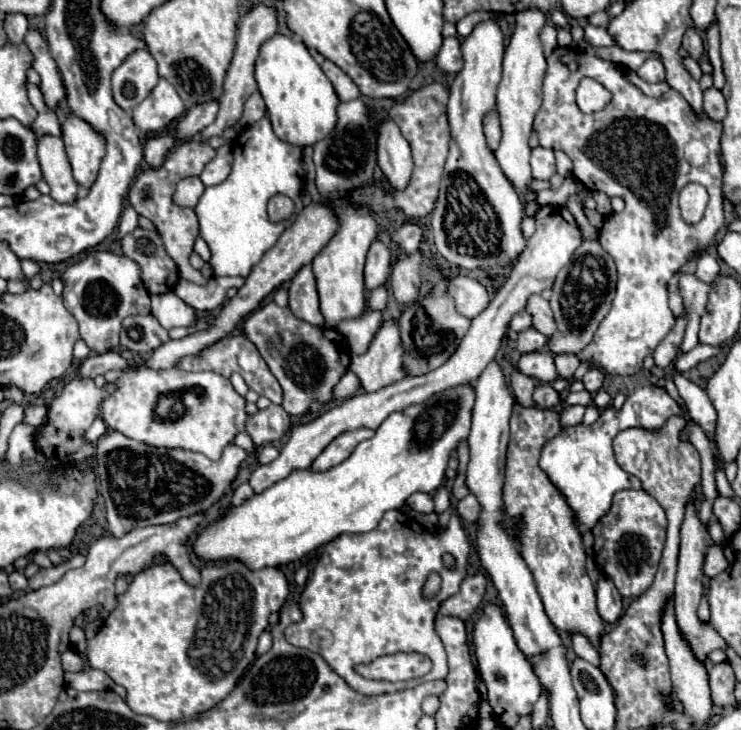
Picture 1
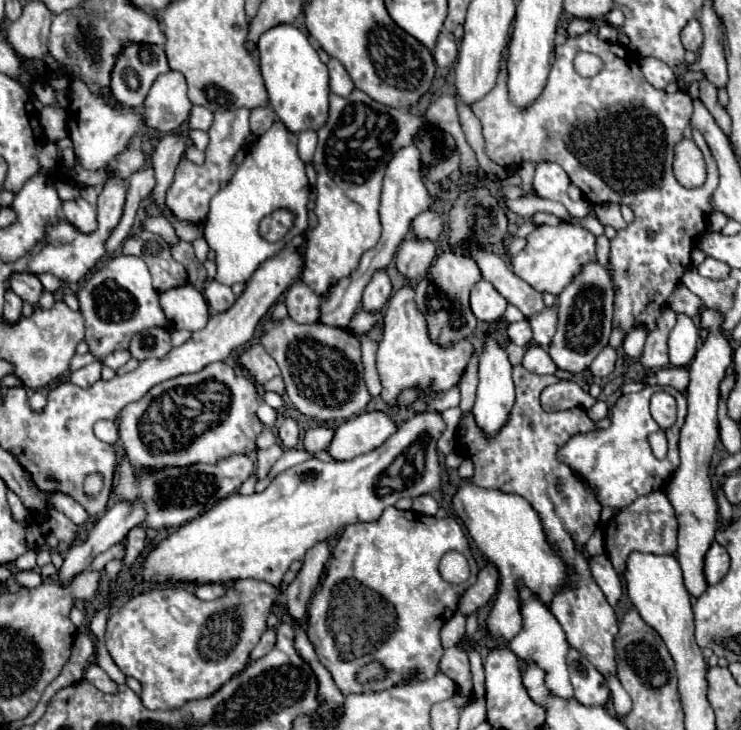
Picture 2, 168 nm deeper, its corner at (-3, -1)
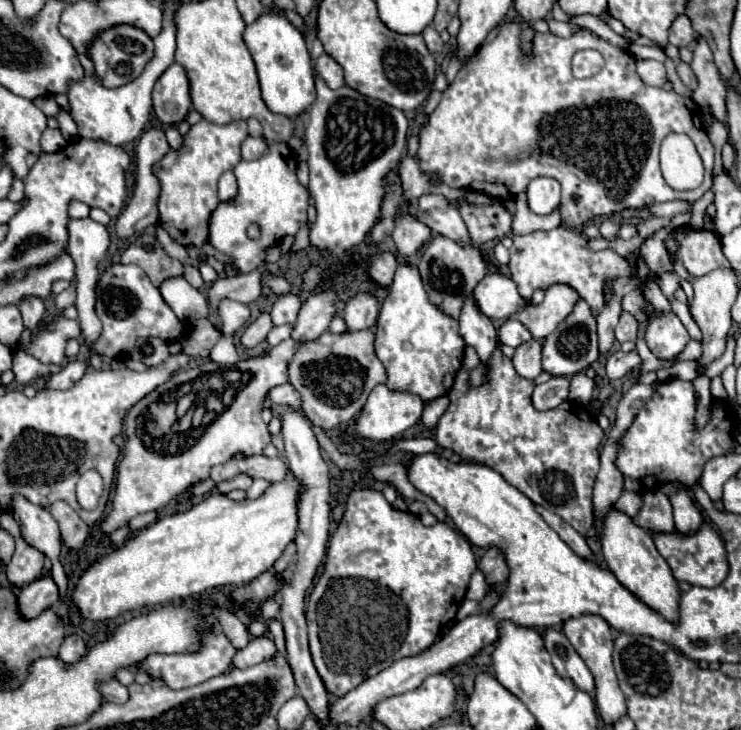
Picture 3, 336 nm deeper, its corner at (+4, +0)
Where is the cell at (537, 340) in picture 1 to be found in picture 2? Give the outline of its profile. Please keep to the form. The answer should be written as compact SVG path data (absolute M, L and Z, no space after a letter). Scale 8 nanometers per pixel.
M556 305L548 307L548 309L542 309L540 313L530 315L528 323L532 325L532 331L534 331L534 343L538 343L540 347L548 349L548 343L550 343L552 335L556 333L556 323L558 323Z

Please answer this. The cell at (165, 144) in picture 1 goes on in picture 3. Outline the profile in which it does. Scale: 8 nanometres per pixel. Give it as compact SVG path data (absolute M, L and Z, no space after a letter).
M75 280L71 282L71 286L65 290L65 292L61 292L59 296L55 296L55 304L57 304L57 308L59 310L63 310L63 308L67 308L67 306L71 306L71 304L75 304L75 288L77 288L77 284L75 284Z

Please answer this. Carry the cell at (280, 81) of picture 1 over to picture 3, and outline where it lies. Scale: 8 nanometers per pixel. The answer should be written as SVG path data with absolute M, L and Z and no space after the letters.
M261 14L253 24L247 26L243 38L249 52L253 50L257 72L261 72L261 94L267 108L287 118L297 118L303 112L307 112L317 94L315 94L315 70L303 34L283 16Z

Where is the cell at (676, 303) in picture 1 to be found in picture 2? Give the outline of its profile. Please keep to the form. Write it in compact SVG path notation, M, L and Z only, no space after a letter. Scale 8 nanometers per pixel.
M678 315L674 329L668 335L668 355L674 367L686 367L698 345L698 327L686 315Z

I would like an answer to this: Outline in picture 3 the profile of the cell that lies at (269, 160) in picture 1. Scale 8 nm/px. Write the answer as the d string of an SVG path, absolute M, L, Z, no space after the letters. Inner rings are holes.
M267 140L267 146L267 154L263 154L261 158L251 162L241 160L235 166L233 174L237 178L239 190L233 200L219 202L209 222L209 244L215 250L227 254L231 258L231 264L241 274L255 270L263 262L265 250L269 246L277 244L287 234L297 234L299 228L307 224L309 194L295 176L297 156L291 152L287 142ZM251 222L257 222L261 226L259 240L249 240L247 236L247 226Z

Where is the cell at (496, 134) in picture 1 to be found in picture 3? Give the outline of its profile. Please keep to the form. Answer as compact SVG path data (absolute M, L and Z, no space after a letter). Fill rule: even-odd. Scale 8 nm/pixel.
M507 22L507 24L501 24L499 28L499 34L483 44L479 48L479 52L459 70L457 78L453 84L449 84L449 88L443 92L443 98L439 102L439 106L435 108L435 112L431 114L427 126L421 128L419 132L419 150L417 150L417 158L419 158L419 166L425 170L425 172L437 172L441 176L441 180L453 188L469 188L469 190L479 190L479 192L485 192L493 198L499 198L499 200L509 200L509 198L515 198L515 194L527 190L527 184L537 178L537 176L553 176L559 180L561 184L561 216L563 216L563 224L569 224L571 228L579 228L581 224L585 224L587 220L591 218L597 218L597 216L611 216L611 214L617 214L617 212L623 212L627 208L637 208L637 206L645 206L645 204L651 204L651 202L667 202L667 200L699 200L709 188L711 188L711 178L713 178L713 144L711 140L707 138L707 132L703 130L703 124L701 124L701 110L699 106L691 100L691 98L685 98L685 96L679 96L675 92L667 92L663 88L647 88L641 78L637 76L635 72L635 58L633 54L629 54L627 50L619 48L619 46L613 46L609 44L607 40L599 38L597 34L593 36L591 32L587 30L579 30L575 32L573 36L569 38L559 38L555 34L537 34L533 38L533 56L531 58L525 58L519 50L519 24L517 22ZM585 48L595 48L599 52L603 52L603 58L605 58L605 68L591 76L591 78L585 78L585 80L577 80L573 74L571 74L571 58L575 52L579 50L585 50ZM671 132L683 132L687 136L691 136L691 140L695 142L697 150L699 150L699 156L705 158L705 180L703 184L697 188L697 190L689 190L689 192L675 192L673 188L669 188L661 176L661 170L659 170L659 144L661 140L671 134ZM543 144L547 144L551 150L555 150L555 156L551 154L551 150L545 150ZM643 144L645 144L645 152L643 152ZM627 150L629 150L629 158L627 158Z

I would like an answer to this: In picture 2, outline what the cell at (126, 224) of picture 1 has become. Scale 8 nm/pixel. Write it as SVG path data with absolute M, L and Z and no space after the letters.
M162 215L146 219L146 221L144 221L144 229L152 231L152 233L160 233L160 235L162 235L162 239L164 239L168 245L176 245L176 243L180 243L180 239L178 239L178 235L176 235L174 227L172 227L172 225L170 225L170 221L168 221L168 219L164 219Z

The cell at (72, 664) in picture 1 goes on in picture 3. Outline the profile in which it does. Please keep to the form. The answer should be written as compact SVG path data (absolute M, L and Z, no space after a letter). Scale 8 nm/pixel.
M113 678L113 680L107 680L107 682L101 682L101 684L99 684L99 692L101 692L101 696L103 696L105 700L117 702L117 704L121 704L121 702L125 702L125 700L129 698L127 688L121 686L115 678Z

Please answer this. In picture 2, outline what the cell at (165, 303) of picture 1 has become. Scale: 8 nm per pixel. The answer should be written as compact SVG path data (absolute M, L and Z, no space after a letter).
M190 283L160 293L160 305L172 325L178 329L198 331L208 323L208 303L202 291Z

